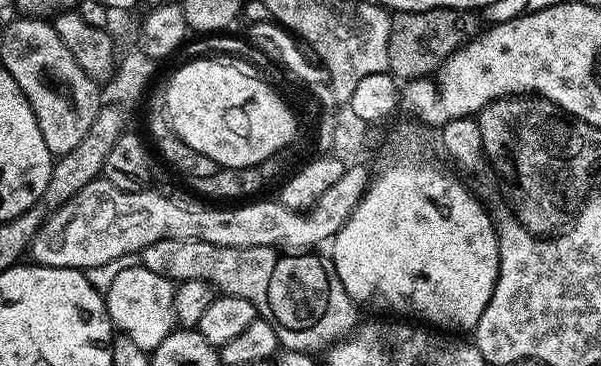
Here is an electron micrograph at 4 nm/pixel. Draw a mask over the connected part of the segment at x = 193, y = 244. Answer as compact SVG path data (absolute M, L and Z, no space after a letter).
M165 239L156 241L156 245L148 245L140 252L141 266L152 269L152 273L160 273L164 277L178 283L199 279L209 283L215 292L232 297L244 297L244 301L252 301L259 316L268 313L264 303L264 291L268 291L268 255L265 247L225 247L212 245L208 241L192 241L191 239Z

